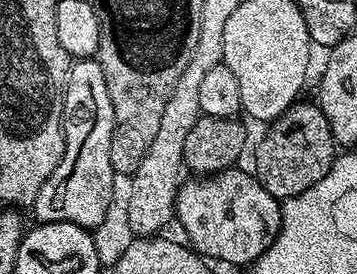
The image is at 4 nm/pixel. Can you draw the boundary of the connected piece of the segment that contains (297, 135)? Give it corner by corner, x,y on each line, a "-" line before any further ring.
319,103
291,104
267,128
268,133
261,138
260,149
256,152
254,175
275,200
283,202
291,196
302,194
302,190
310,190
314,182
326,178
330,166
338,159
338,145

